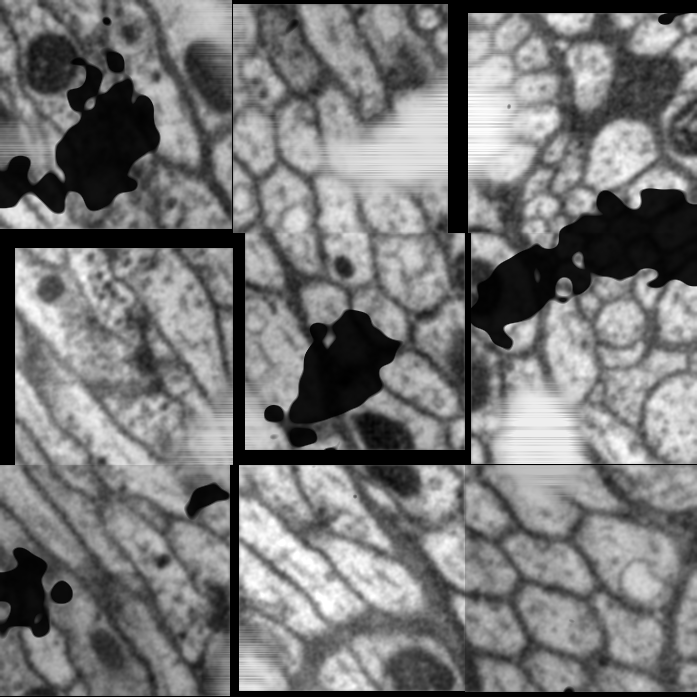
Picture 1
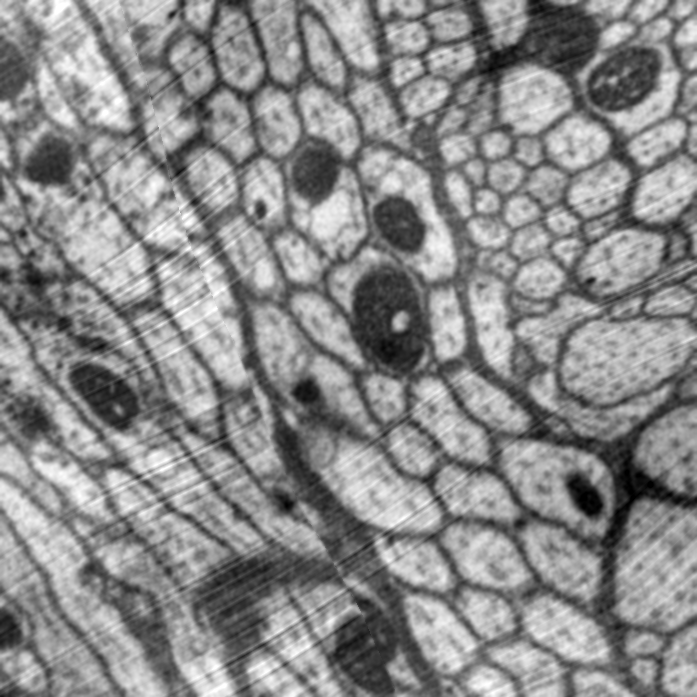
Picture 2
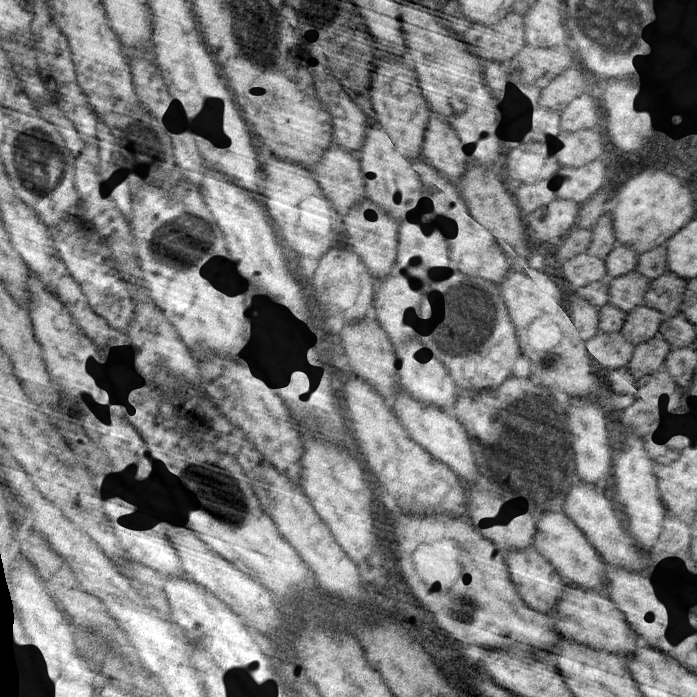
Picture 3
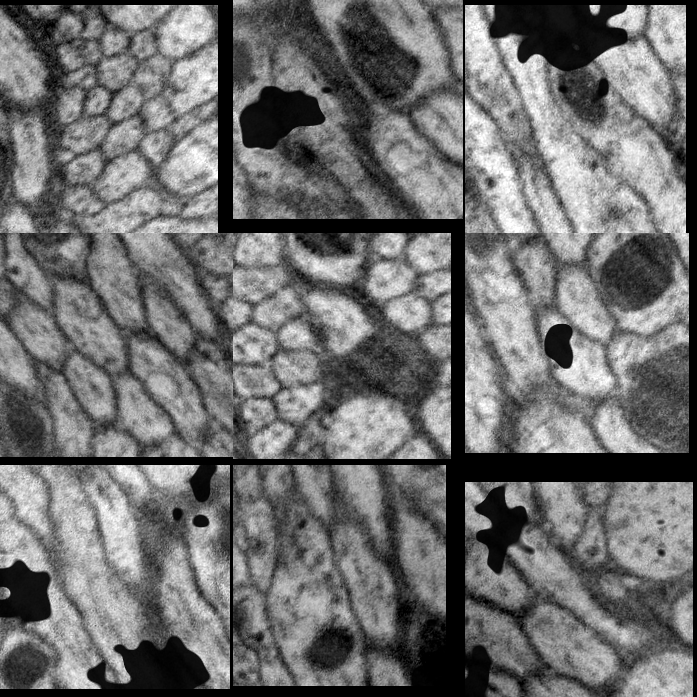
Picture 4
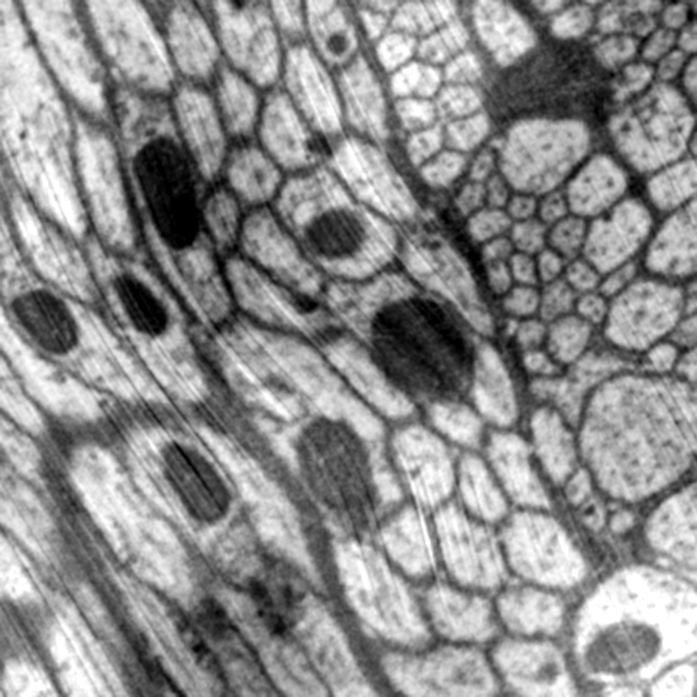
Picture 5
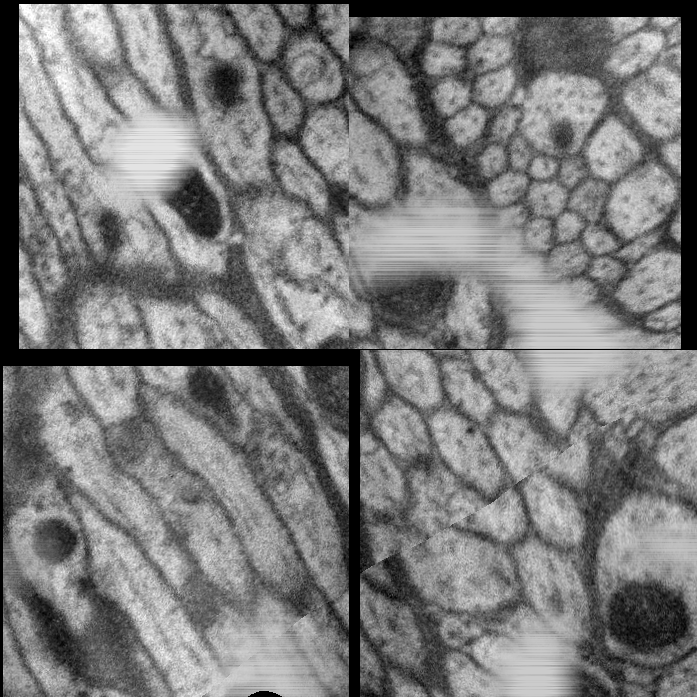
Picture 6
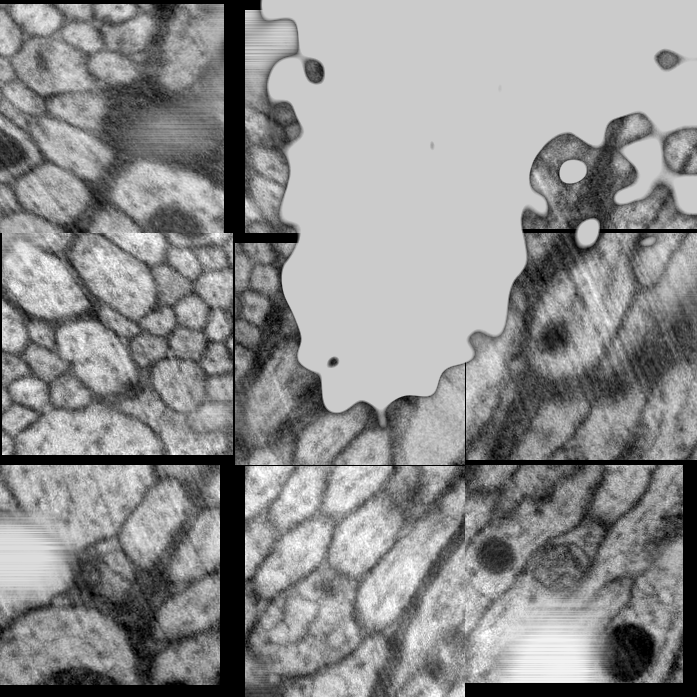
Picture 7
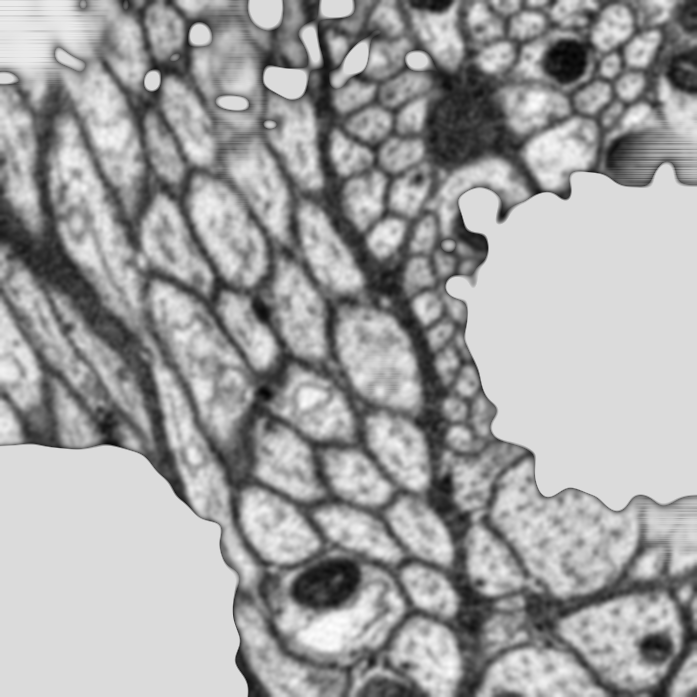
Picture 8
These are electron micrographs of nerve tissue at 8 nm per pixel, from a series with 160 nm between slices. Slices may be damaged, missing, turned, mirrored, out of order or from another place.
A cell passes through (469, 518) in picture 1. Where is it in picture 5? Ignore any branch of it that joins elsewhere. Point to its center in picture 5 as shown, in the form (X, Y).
(426, 463)

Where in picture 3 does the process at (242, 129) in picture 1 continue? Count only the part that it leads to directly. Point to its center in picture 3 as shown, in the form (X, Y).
(339, 172)

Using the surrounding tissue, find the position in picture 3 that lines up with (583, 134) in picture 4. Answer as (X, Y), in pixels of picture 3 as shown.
(177, 417)

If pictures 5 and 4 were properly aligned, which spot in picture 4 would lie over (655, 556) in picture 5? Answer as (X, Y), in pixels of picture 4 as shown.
(670, 645)

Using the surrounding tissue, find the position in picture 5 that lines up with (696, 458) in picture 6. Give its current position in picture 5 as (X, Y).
(668, 534)

